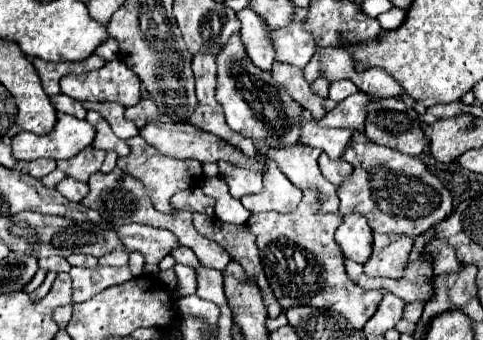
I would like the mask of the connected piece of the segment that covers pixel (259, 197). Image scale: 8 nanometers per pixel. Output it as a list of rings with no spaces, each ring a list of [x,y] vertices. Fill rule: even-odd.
[[[262,156],[266,172],[264,172],[264,188],[256,196],[244,196],[242,206],[256,212],[292,212],[302,200],[302,190],[298,190],[272,162],[268,156]]]

